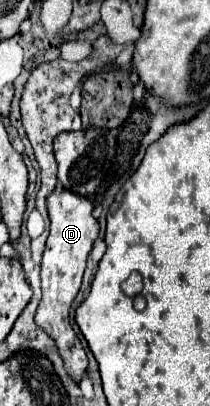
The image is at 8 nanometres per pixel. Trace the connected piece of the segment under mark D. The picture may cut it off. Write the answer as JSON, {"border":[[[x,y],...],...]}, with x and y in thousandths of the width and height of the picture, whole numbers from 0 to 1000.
{"border":[[[271,463],[224,483],[224,517],[233,517],[233,586],[224,606],[195,635],[195,714],[205,739],[186,749],[186,764],[167,773],[167,793],[224,813],[271,842],[281,872],[310,887],[319,916],[348,926],[348,936],[386,936],[405,906],[414,906],[414,872],[386,852],[386,837],[367,818],[338,803],[329,764],[348,749],[348,734],[367,729],[386,709],[386,685],[405,665],[414,631],[443,611],[452,586],[471,581],[471,547],[443,537],[443,498],[414,483],[357,478],[319,463]]]}

